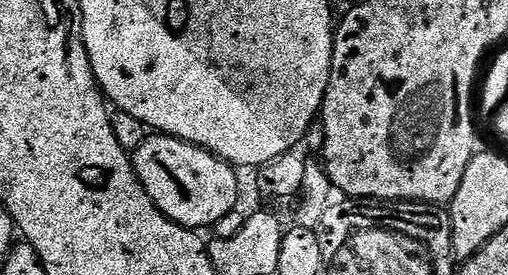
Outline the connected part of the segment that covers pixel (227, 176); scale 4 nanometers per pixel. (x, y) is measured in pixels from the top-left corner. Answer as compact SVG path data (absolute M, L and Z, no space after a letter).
M149 135L138 147L138 151L131 154L132 166L136 168L138 179L150 195L150 199L170 218L184 229L204 231L213 227L228 212L235 210L240 197L240 181L236 178L237 170L229 165L221 157L215 157L210 151L206 151L197 145L191 145L189 141L183 141L177 137L167 135Z

